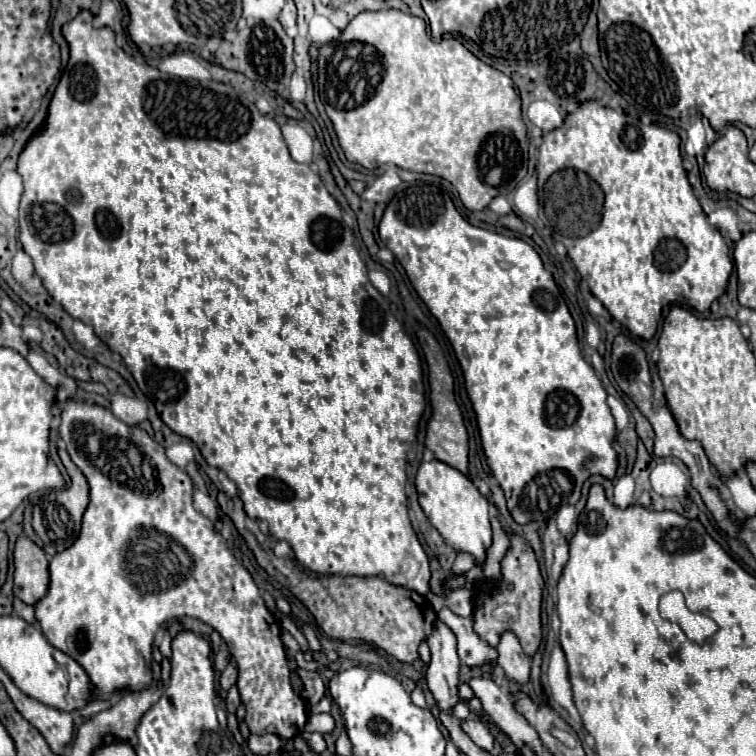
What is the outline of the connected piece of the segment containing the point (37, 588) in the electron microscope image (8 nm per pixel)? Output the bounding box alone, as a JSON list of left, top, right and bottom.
[13,537,49,605]

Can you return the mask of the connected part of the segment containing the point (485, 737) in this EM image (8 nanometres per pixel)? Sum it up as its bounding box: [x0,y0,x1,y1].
[461,719,493,751]

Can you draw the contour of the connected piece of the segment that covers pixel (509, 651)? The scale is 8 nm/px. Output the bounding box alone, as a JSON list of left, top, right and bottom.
[497,633,531,685]

